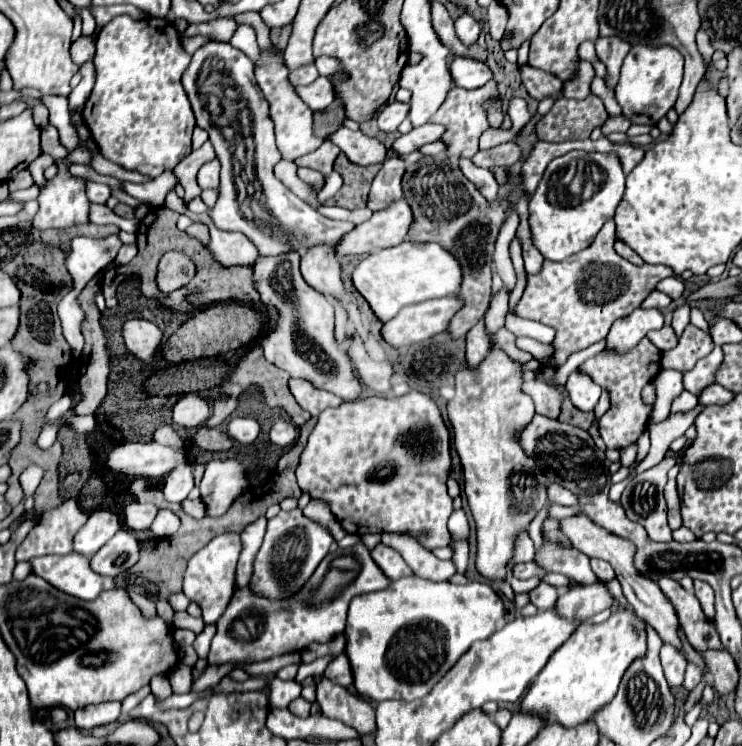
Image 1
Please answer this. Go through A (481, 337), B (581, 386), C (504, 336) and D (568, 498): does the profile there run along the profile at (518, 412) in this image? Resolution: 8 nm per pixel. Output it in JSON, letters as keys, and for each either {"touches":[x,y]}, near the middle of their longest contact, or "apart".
{"A":{"touches":[481,361]},"B":"apart","C":{"touches":[507,354]},"D":{"touches":[546,491]}}

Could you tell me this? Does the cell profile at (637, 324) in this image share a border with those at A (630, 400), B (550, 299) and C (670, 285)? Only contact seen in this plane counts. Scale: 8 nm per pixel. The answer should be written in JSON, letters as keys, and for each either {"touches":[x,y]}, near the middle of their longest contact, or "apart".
{"A":{"touches":[628,351]},"B":{"touches":[619,319]},"C":"apart"}

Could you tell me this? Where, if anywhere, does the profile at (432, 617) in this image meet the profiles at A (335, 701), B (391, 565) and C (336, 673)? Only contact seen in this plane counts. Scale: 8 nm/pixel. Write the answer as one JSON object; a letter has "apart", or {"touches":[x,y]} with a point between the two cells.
{"A":{"touches":[366,699]},"B":{"touches":[401,577]},"C":{"touches":[350,666]}}

